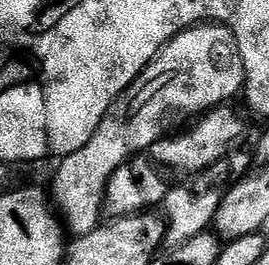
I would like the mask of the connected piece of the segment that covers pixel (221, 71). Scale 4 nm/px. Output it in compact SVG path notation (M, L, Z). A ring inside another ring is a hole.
M203 22L176 34L176 38L172 38L158 51L150 65L118 97L117 102L108 110L108 114L104 114L100 126L96 126L96 134L92 134L92 138L88 138L88 142L84 142L80 150L76 150L70 156L61 157L52 183L52 204L64 221L65 231L71 237L83 236L92 234L92 230L96 230L98 225L103 223L102 203L112 174L116 174L120 166L124 166L135 156L149 150L157 140L163 139L165 132L162 131L166 128L166 119L173 112L205 114L219 104L233 101L233 96L238 91L243 91L247 80L248 73L242 61L242 51L230 28L223 24Z

